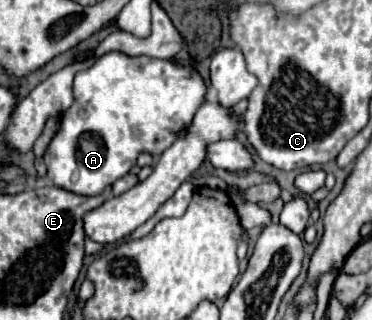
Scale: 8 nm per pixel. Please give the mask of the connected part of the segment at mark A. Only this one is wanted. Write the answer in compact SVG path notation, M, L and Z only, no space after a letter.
M108 52L96 58L92 66L80 70L74 76L72 92L74 102L68 110L64 110L60 118L60 130L48 144L44 162L48 168L48 178L54 186L82 196L98 196L118 178L128 174L128 170L136 166L136 158L142 152L160 156L168 146L172 146L172 142L176 140L176 134L172 134L172 130L184 130L190 126L196 110L206 100L208 86L194 66L182 66L172 60L150 56Z

